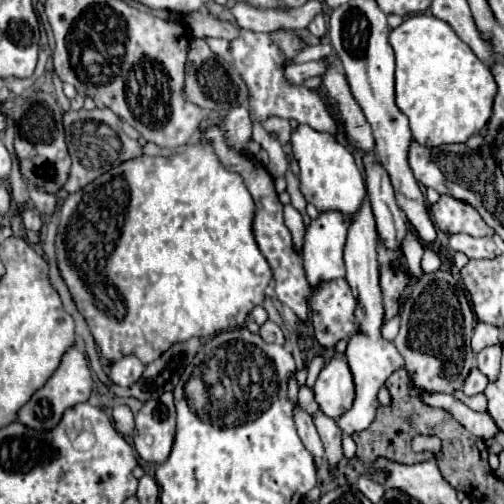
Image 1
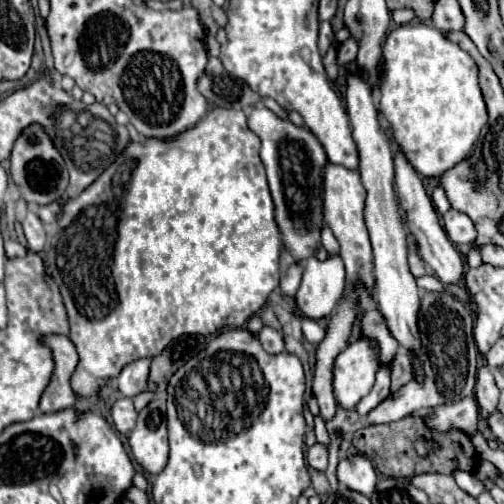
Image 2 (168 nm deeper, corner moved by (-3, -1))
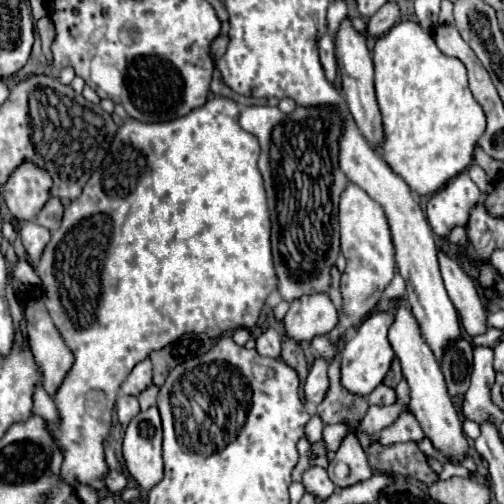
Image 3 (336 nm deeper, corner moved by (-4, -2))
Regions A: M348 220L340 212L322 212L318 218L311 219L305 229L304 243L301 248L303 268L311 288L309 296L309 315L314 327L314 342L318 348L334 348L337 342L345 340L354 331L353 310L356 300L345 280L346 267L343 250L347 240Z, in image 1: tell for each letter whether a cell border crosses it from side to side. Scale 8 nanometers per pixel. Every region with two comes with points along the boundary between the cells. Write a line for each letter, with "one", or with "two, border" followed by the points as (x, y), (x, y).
A: two, border (344, 278), (338, 277), (325, 281), (311, 291)

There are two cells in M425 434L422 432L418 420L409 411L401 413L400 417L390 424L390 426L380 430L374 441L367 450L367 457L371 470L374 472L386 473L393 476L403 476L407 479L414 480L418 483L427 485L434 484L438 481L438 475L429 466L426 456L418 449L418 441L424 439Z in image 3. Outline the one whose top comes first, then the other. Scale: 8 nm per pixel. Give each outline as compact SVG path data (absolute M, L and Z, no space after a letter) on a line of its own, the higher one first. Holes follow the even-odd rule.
M409 411L401 413L400 417L390 424L390 426L380 430L374 440L378 444L391 446L404 442L416 442L424 439L425 434L422 432L418 420Z
M375 440L367 450L367 457L371 470L374 472L386 473L393 476L403 476L407 479L414 480L418 483L425 483L427 485L434 484L438 481L438 475L434 470L429 466L426 456L422 451L418 449L416 442L404 442L399 444L393 444L391 446L384 446L378 444Z

